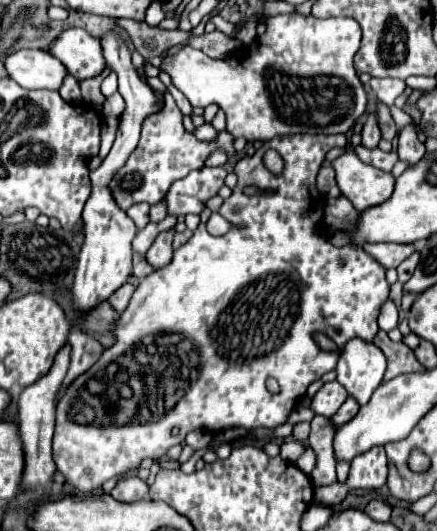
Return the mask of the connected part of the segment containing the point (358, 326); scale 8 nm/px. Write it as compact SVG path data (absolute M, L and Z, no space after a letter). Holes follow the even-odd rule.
M344 134L282 136L264 142L254 156L238 160L234 166L238 184L218 210L232 228L224 236L210 236L206 230L210 210L202 210L200 226L194 230L192 238L174 252L172 262L140 280L130 306L122 312L114 328L116 344L104 350L100 362L96 362L90 372L74 380L74 392L70 388L66 400L72 402L80 396L80 408L58 408L54 460L58 470L66 474L66 484L72 484L80 492L92 492L112 476L136 468L144 458L164 458L170 446L182 444L184 436L198 428L212 432L236 426L246 430L276 428L288 420L296 402L306 394L306 388L322 374L336 368L340 350L348 340L374 340L378 332L376 318L390 292L384 268L362 248L336 248L318 234L318 224L324 216L324 198L316 188L316 176L328 150L346 148L346 144ZM266 150L276 150L282 156L282 174L276 176L264 166L262 156ZM246 186L256 186L260 194L246 196ZM172 332L182 334L182 354L170 354L170 344L158 338ZM314 332L328 334L338 344L338 350L320 350L312 338ZM270 376L280 384L278 394L270 394L266 388ZM172 428L180 428L174 438Z

